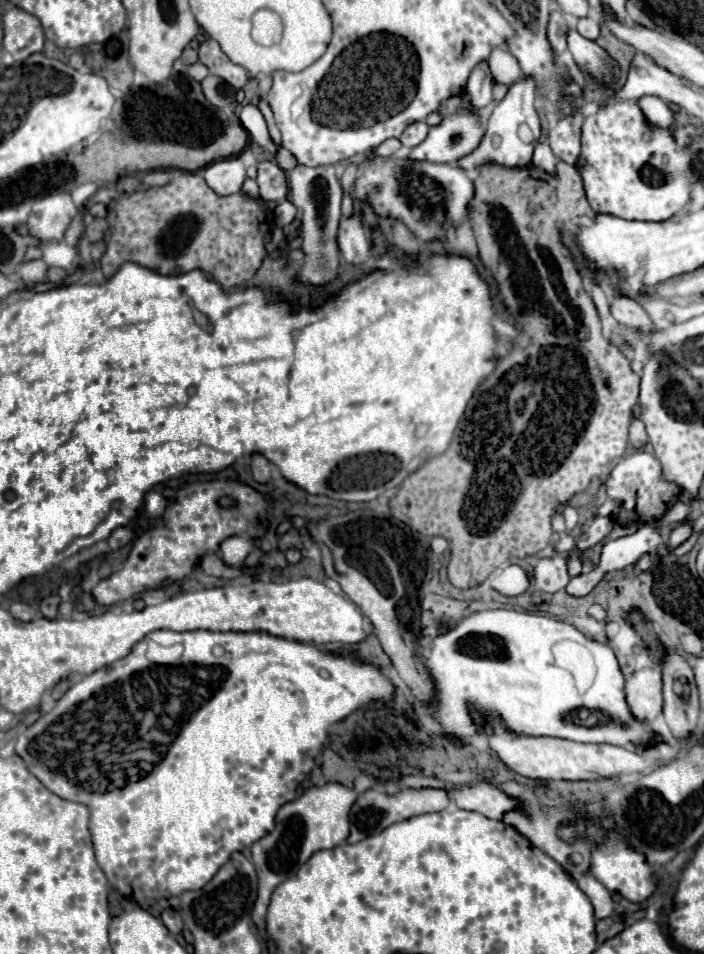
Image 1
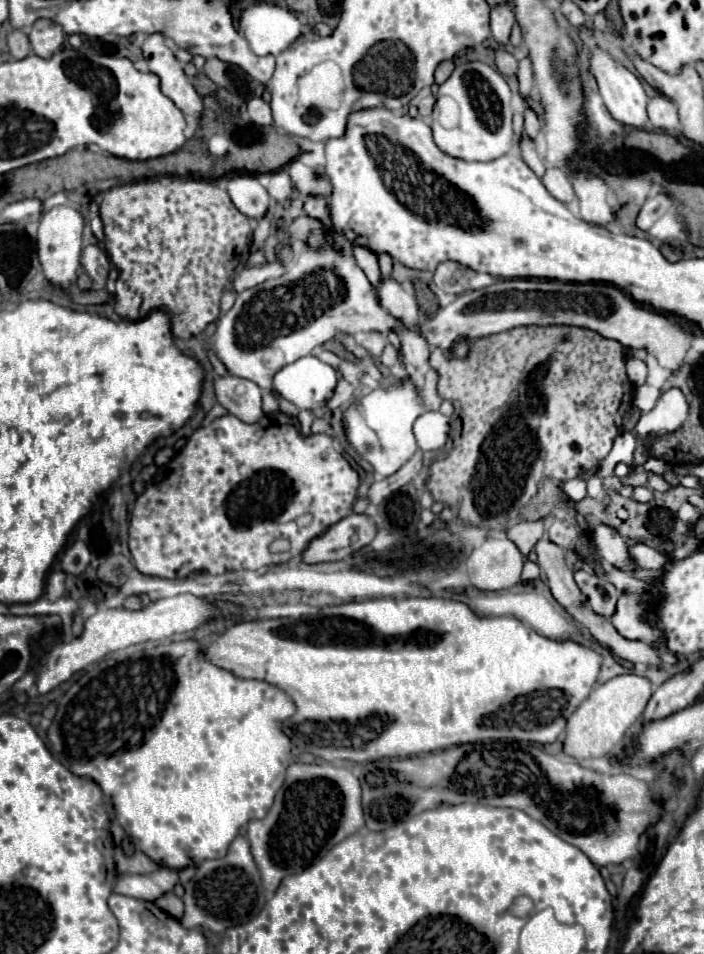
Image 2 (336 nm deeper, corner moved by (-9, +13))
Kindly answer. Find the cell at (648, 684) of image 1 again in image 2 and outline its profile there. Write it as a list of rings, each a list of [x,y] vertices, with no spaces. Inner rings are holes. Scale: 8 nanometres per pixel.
[[[621,674],[599,684],[567,720],[567,736],[563,742],[565,754],[575,758],[601,758],[611,752],[629,728],[641,720],[651,694],[651,680],[637,674]]]

